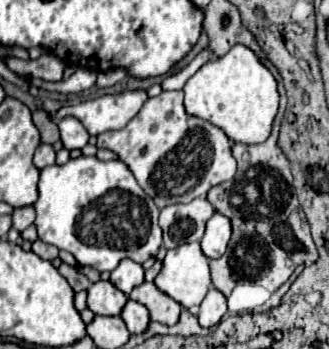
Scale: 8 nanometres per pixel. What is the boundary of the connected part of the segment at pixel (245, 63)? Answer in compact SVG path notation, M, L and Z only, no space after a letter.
M233 46L225 56L203 64L183 86L185 112L221 128L229 140L261 144L271 132L279 108L277 82L259 58L245 46Z

